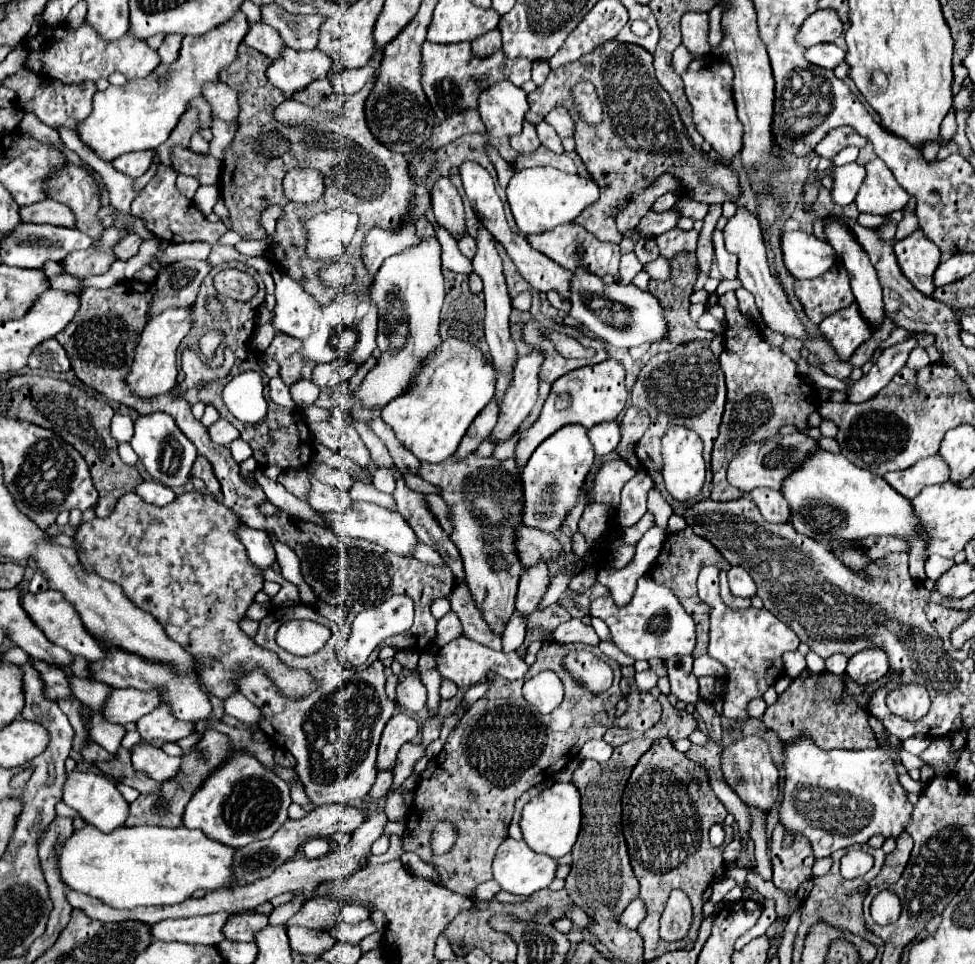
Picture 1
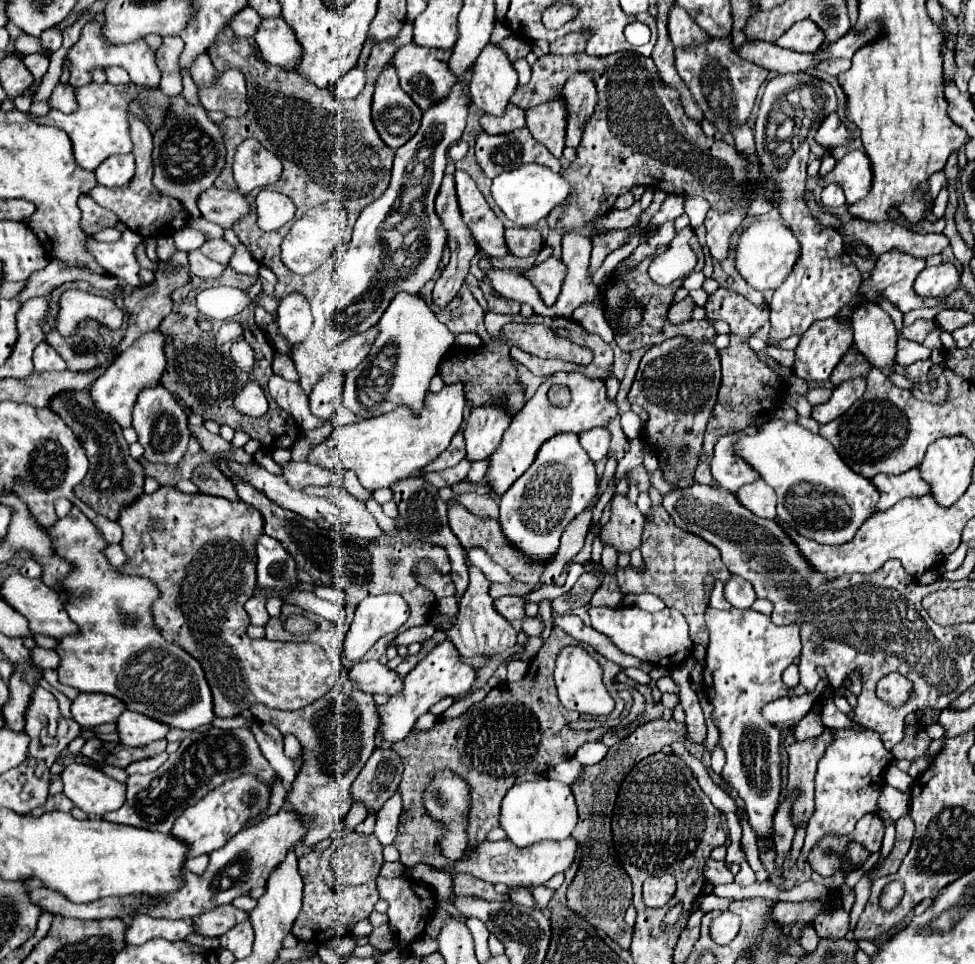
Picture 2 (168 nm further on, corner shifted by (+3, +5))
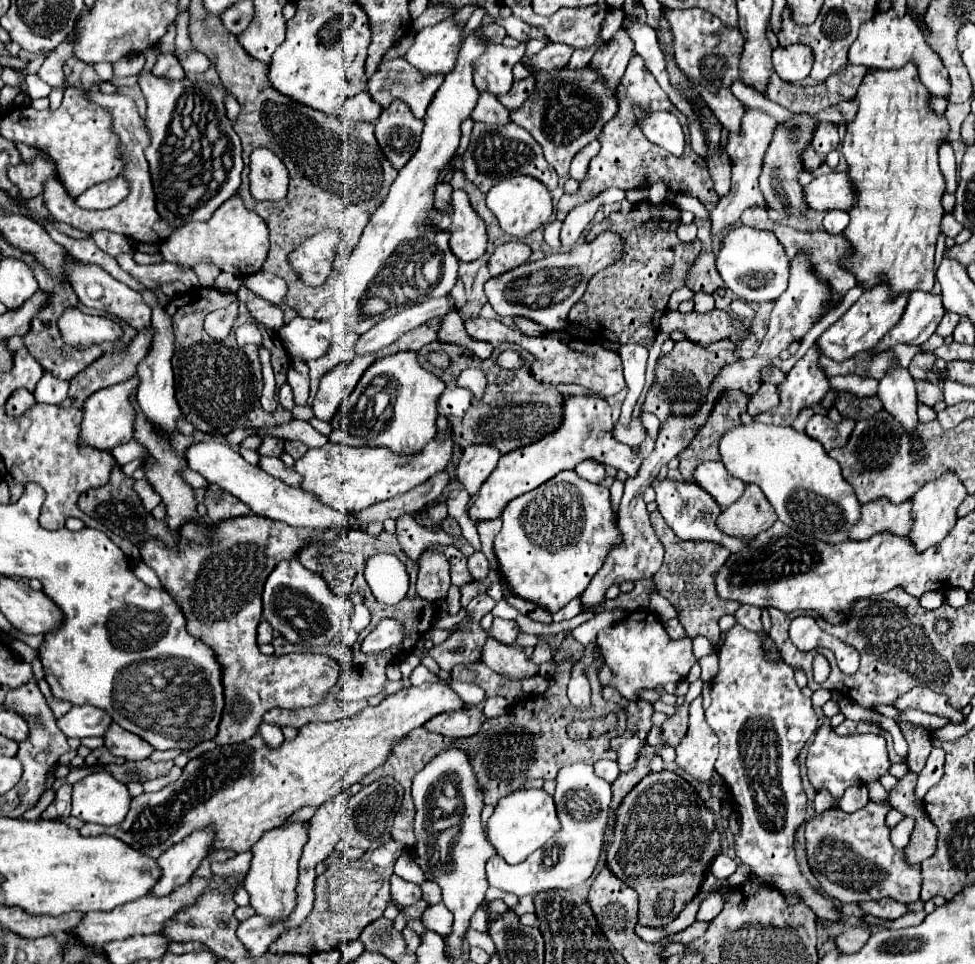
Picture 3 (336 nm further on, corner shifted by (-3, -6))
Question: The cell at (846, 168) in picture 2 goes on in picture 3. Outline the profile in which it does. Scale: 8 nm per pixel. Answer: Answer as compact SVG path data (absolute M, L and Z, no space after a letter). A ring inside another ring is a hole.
M832 171L828 175L814 177L810 185L802 187L804 203L814 211L846 209L856 199L856 191L846 179L846 171Z

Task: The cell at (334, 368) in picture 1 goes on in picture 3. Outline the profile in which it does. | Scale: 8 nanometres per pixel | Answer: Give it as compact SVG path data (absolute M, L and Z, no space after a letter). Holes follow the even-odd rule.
M444 295L440 299L428 299L424 303L418 303L414 307L408 307L400 313L386 315L380 319L370 331L366 331L360 341L356 343L356 355L362 353L374 353L380 351L382 347L388 347L396 339L400 339L406 331L420 327L422 323L434 319L434 317L444 317L452 309L456 309L456 301L452 295Z

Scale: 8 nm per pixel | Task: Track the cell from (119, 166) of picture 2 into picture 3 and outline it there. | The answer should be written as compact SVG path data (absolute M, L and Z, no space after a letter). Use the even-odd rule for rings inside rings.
M116 177L116 179L90 187L86 193L76 197L76 205L82 209L90 209L90 211L110 209L116 203L120 203L124 197L126 197L126 179Z

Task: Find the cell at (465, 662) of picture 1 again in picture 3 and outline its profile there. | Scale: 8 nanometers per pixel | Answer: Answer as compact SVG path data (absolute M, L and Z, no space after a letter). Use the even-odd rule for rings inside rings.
M424 683L420 687L408 687L394 695L388 695L376 707L366 705L354 717L338 719L332 723L306 723L304 727L298 729L298 737L290 741L284 739L284 743L278 749L270 749L260 735L256 735L254 739L248 739L246 743L238 743L234 747L216 747L198 759L190 759L188 765L184 767L182 777L176 783L170 783L158 793L142 793L134 797L130 811L122 823L112 825L112 827L86 823L80 829L80 833L84 837L112 835L124 841L126 845L134 847L142 855L156 857L156 855L162 855L174 843L184 841L190 833L212 829L214 841L208 847L208 857L214 851L234 851L234 853L250 851L250 845L258 841L258 837L266 829L282 825L294 811L298 811L304 805L320 807L324 801L336 797L344 787L358 783L362 775L382 765L394 741L406 737L412 729L424 725L434 715L444 713L444 711L454 711L458 707L464 707L464 703L448 685Z

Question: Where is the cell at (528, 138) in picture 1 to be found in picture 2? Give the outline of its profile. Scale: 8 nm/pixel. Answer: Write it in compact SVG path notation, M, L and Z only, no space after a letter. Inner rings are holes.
M508 104L508 112L500 118L496 116L482 116L482 128L488 132L488 134L510 134L518 128L524 128L526 124L526 116L524 116L524 110L514 106L514 104Z

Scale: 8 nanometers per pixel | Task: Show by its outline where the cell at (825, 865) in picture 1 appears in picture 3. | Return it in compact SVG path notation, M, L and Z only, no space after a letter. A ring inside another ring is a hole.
M880 899L880 901L870 901L870 903L860 903L860 907L870 913L872 917L878 917L878 919L898 919L902 915L908 913L908 907L894 901L894 899Z

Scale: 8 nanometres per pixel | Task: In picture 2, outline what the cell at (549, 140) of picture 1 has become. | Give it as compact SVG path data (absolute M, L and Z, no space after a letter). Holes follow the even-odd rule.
M560 96L552 102L544 102L544 104L538 104L534 108L528 108L526 110L526 124L528 124L528 130L532 132L532 136L544 144L554 156L562 156L562 150L564 150L564 104L560 104Z

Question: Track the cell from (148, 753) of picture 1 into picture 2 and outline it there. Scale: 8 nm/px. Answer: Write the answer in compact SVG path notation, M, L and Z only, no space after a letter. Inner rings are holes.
M162 752L158 756L152 756L152 758L144 758L144 760L132 762L130 766L126 766L126 774L148 774L148 772L156 772L156 768L160 764L164 764L164 760L166 760L166 752Z

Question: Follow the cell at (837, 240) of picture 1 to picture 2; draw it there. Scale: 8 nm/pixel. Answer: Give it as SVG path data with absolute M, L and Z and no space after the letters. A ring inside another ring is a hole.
M862 302L852 310L852 324L854 346L872 366L888 374L896 356L896 330L892 318L878 304Z

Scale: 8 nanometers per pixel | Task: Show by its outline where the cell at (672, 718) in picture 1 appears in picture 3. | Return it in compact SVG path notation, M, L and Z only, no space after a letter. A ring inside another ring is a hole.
M604 687L602 697L606 701L614 701L628 717L626 731L620 737L610 739L610 743L612 743L612 749L618 753L620 771L632 771L636 767L638 751L646 743L646 735L650 733L650 727L652 727L650 717L654 713L654 709L648 701L630 703L628 699L622 699L612 687Z

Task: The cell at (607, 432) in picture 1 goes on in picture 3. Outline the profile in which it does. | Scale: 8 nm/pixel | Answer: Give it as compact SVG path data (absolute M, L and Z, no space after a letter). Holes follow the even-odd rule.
M588 461L580 463L574 471L576 471L578 477L582 477L582 479L586 479L590 483L600 483L604 479L604 475L606 475L606 471L604 471L604 467L600 463L588 463Z

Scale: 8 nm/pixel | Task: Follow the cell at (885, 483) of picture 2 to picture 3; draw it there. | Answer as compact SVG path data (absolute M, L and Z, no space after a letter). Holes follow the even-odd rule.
M878 501L862 505L860 521L850 529L848 537L852 541L864 541L880 531L892 535L906 535L908 529L910 529L910 501L902 505Z

